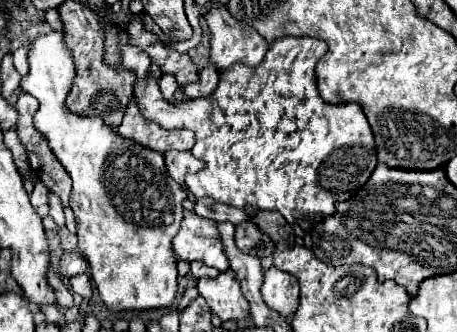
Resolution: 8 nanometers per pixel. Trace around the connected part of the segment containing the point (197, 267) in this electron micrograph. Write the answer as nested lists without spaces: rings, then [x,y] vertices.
[[[192,262],[190,264],[190,274],[194,276],[194,278],[202,278],[202,276],[218,276],[220,274],[220,270],[216,270],[216,268],[210,268],[210,266],[206,266],[206,264],[202,264],[202,262]]]

